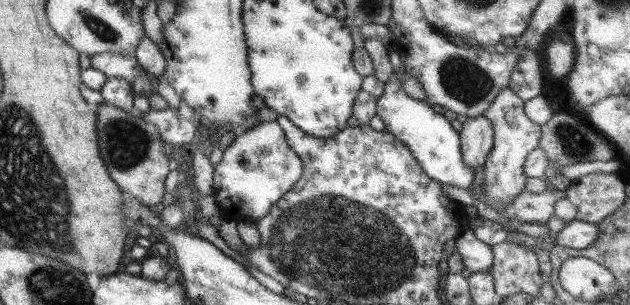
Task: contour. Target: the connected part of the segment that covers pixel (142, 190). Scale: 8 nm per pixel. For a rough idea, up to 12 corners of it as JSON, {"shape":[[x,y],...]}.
{"shape":[[98,107],[99,154],[119,189],[161,202],[174,165],[139,113]]}

